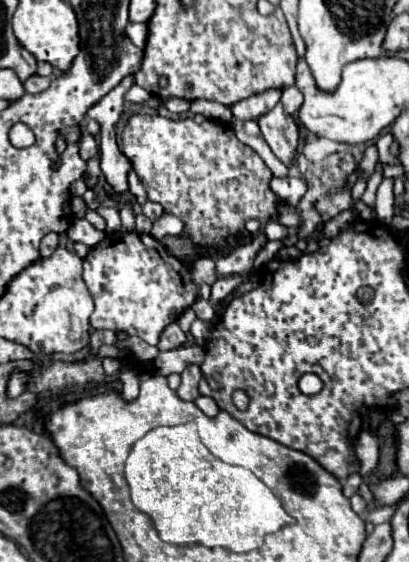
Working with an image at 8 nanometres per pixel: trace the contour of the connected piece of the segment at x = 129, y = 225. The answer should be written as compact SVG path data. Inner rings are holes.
M124 205L120 209L120 217L122 217L122 231L132 231L134 229L134 213L130 205Z

